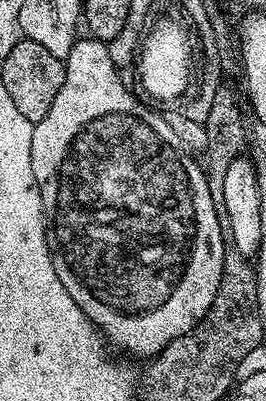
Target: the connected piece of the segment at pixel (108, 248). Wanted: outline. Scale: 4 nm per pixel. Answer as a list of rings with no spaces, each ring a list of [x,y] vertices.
[[[90,35],[84,38],[84,41],[83,38],[76,40],[65,59],[65,81],[61,83],[61,91],[57,91],[57,99],[53,99],[53,107],[49,107],[49,115],[45,115],[45,119],[36,121],[33,125],[31,166],[35,176],[35,186],[39,188],[41,195],[53,267],[57,271],[57,279],[65,283],[65,291],[73,295],[73,303],[77,303],[77,307],[85,311],[85,315],[95,324],[108,346],[116,345],[117,348],[124,349],[135,357],[151,359],[173,339],[189,332],[202,319],[205,311],[209,311],[209,303],[213,303],[213,295],[217,295],[217,287],[221,284],[225,229],[221,224],[220,210],[213,207],[204,166],[183,150],[177,135],[158,112],[146,109],[123,86],[123,81],[119,78],[120,70],[110,58],[108,46]]]

